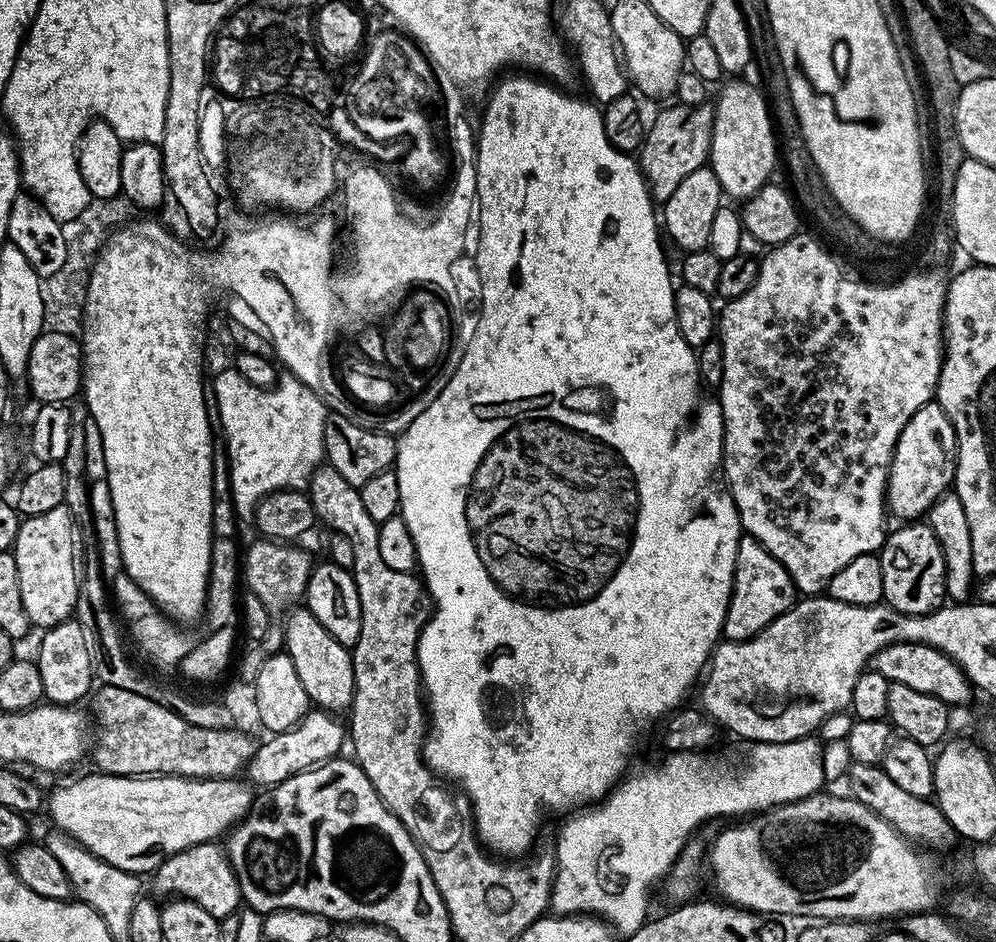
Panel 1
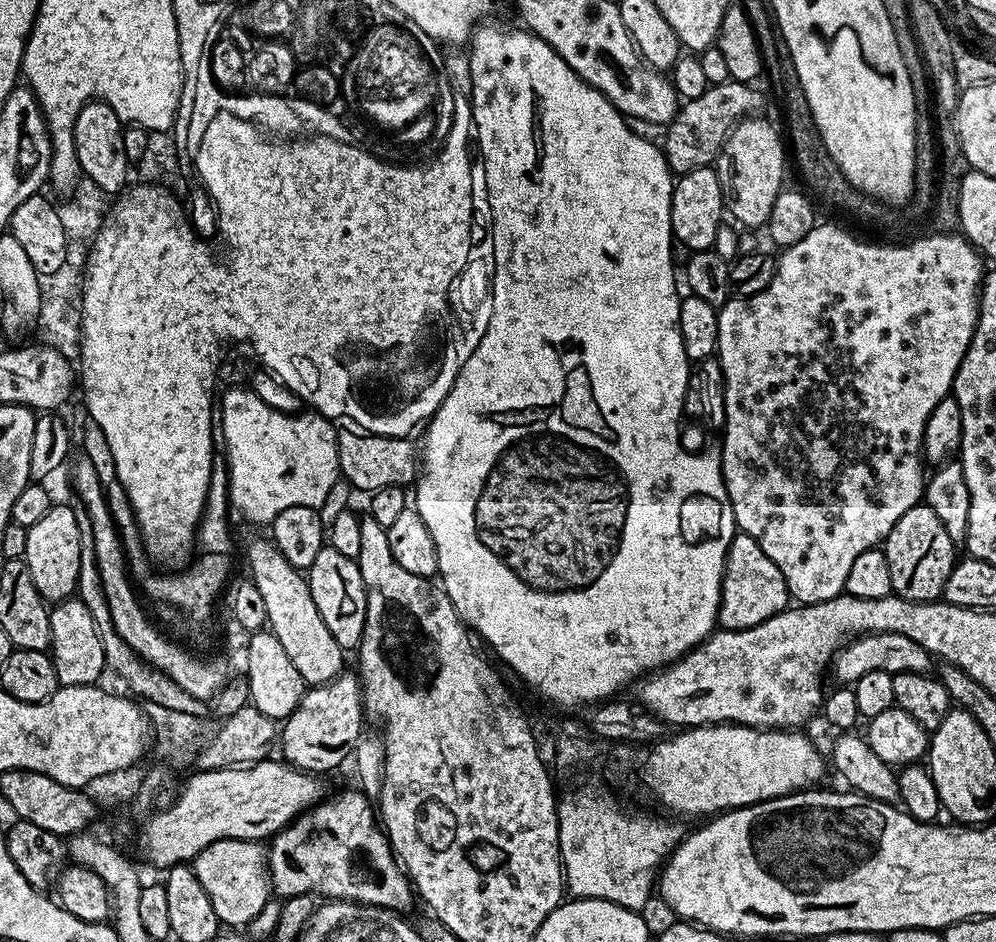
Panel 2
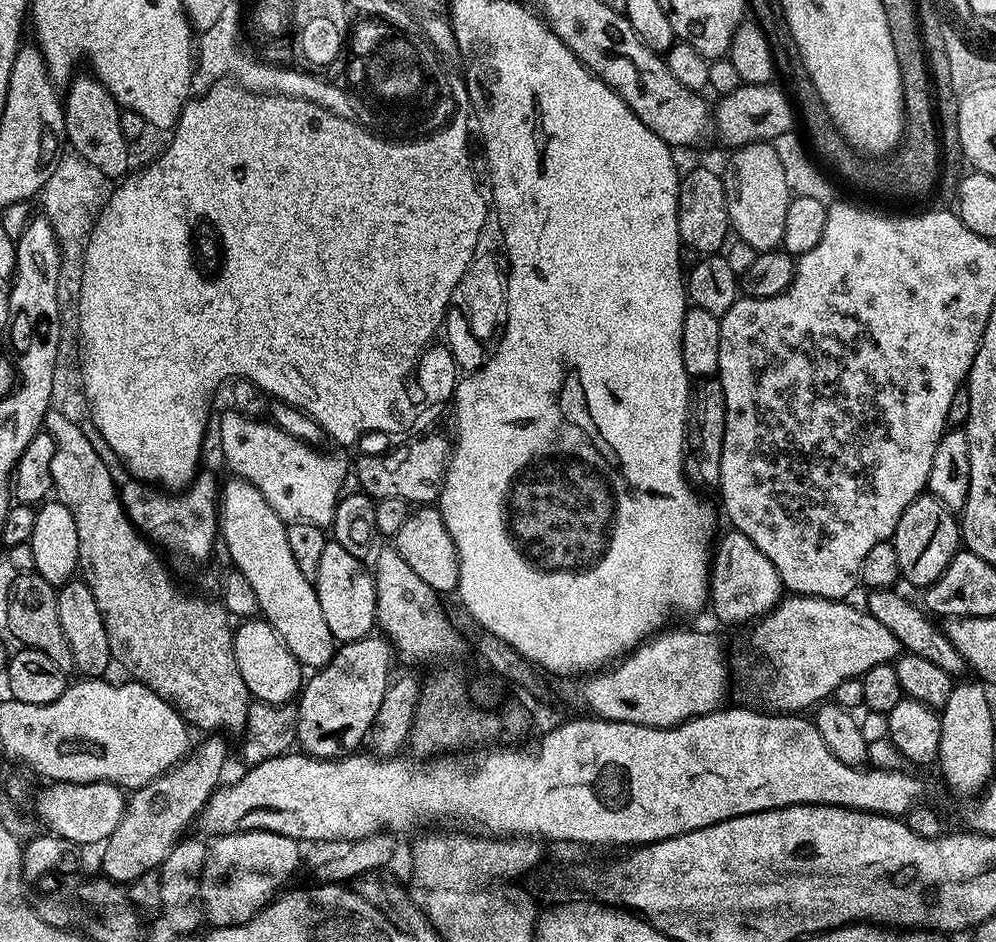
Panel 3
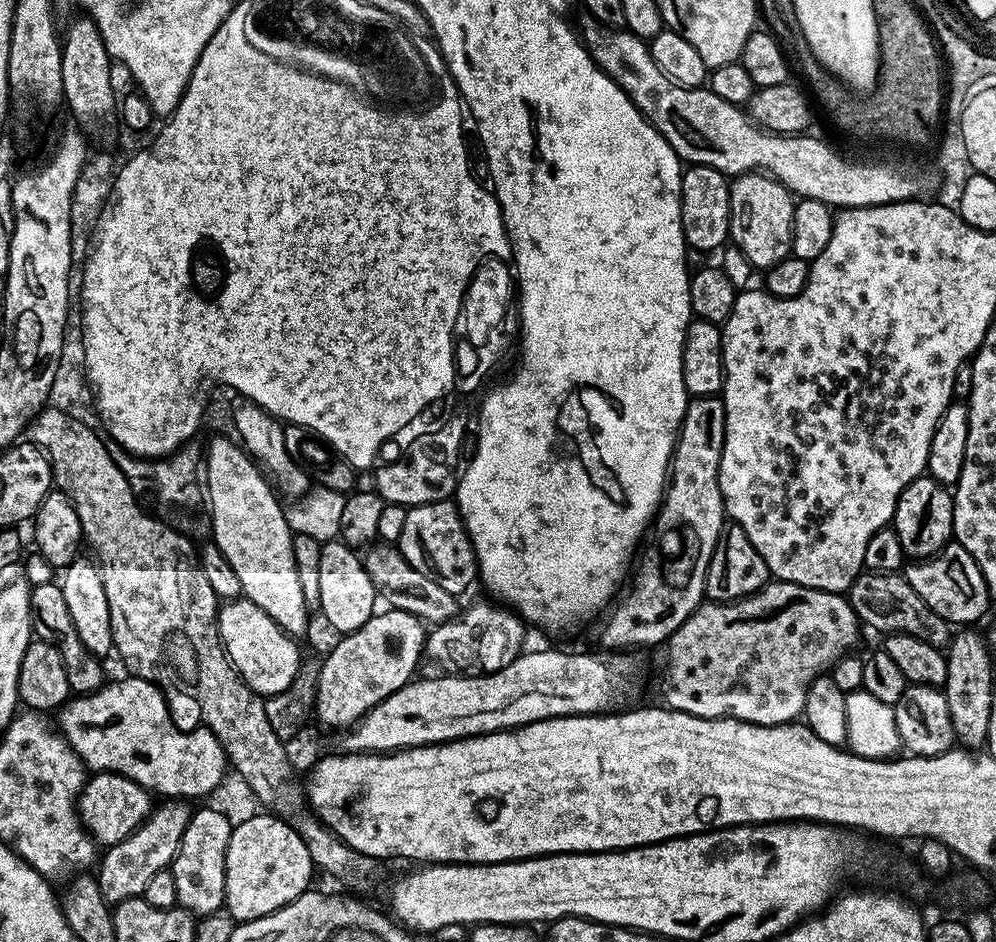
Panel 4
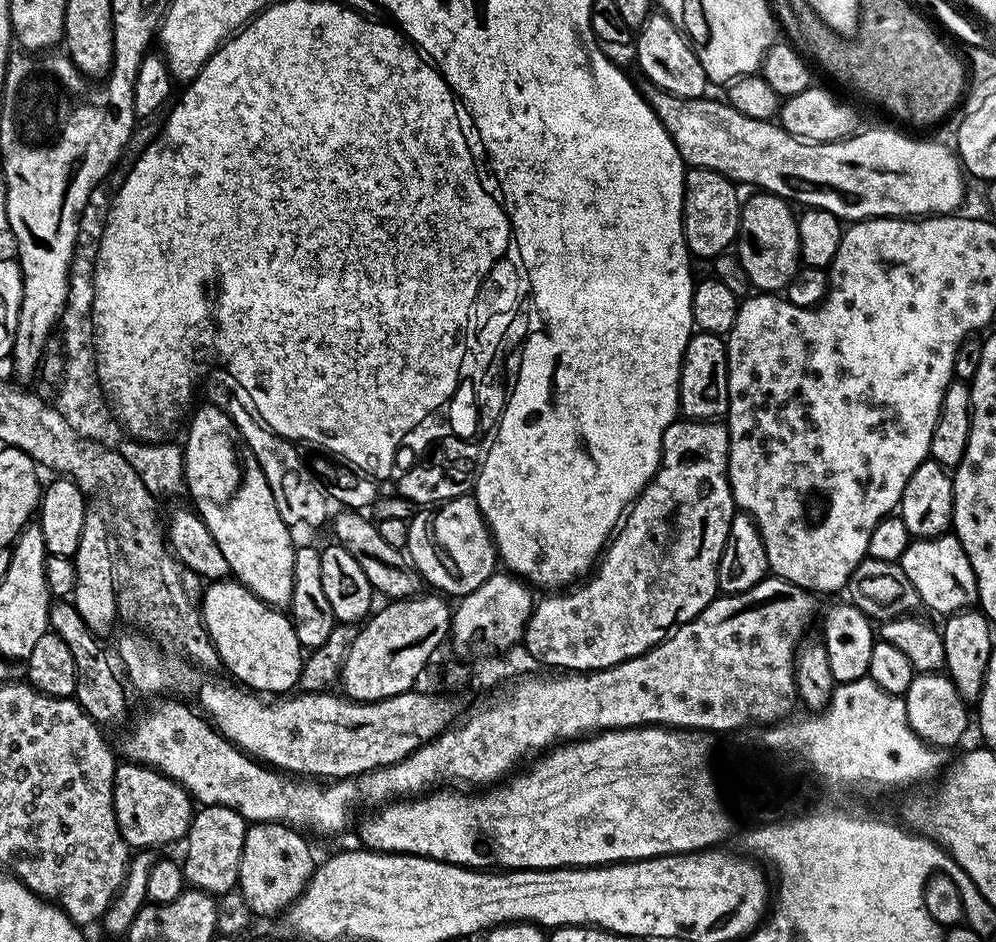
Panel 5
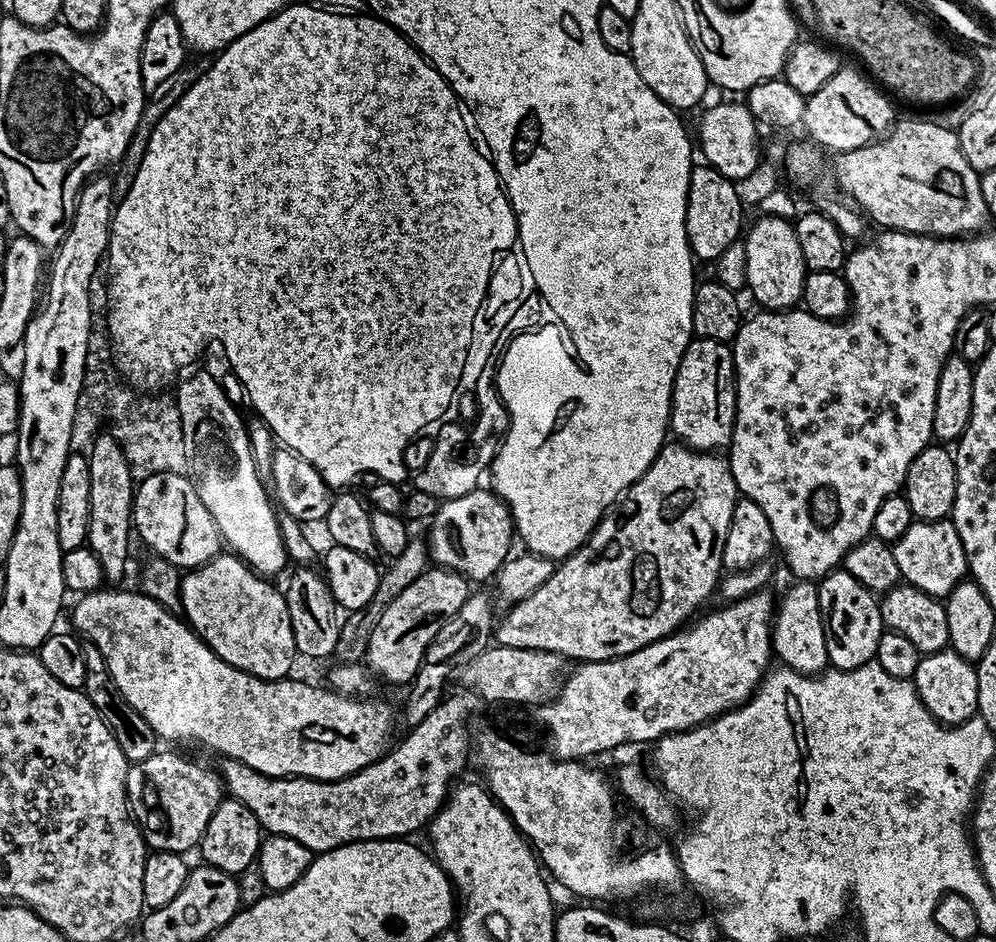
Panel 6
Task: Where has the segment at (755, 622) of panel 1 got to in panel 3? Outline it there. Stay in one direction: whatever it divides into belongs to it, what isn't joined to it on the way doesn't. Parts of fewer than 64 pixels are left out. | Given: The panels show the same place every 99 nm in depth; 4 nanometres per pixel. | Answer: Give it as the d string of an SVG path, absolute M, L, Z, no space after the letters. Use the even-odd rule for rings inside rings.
M735 530L719 537L710 561L708 577L708 595L712 612L724 624L751 625L768 612L771 612L782 599L785 591L778 570L774 570L774 562L746 538L746 534Z

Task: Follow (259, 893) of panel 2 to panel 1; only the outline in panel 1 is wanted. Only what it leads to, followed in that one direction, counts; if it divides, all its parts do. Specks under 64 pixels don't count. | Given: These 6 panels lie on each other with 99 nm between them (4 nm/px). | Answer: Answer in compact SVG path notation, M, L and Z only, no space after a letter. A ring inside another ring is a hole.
M209 842L190 846L173 856L167 856L154 873L156 888L160 892L172 892L177 897L193 900L202 906L202 910L210 910L217 918L235 913L241 907L242 897L238 878L228 861L228 853L219 843Z

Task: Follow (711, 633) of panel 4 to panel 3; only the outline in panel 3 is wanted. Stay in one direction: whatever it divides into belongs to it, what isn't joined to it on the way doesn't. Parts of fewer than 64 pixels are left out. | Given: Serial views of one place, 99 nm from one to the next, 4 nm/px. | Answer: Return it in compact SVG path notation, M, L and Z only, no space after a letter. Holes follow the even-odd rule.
M788 594L781 599L780 603L768 612L764 616L761 616L759 620L755 621L747 629L748 632L748 652L740 652L736 657L731 657L730 664L734 669L734 676L740 680L744 680L748 676L748 692L756 700L761 700L765 709L771 710L776 714L800 714L805 710L803 708L809 708L809 710L815 709L821 702L827 701L838 690L838 686L842 686L842 682L847 680L855 680L866 674L866 670L870 670L873 666L879 664L890 664L893 663L901 655L902 647L901 644L884 626L881 622L878 622L877 618L871 616L871 614L863 607L855 608L854 605L848 604L852 602L845 602L844 600L823 600L821 596L797 596L795 594Z

